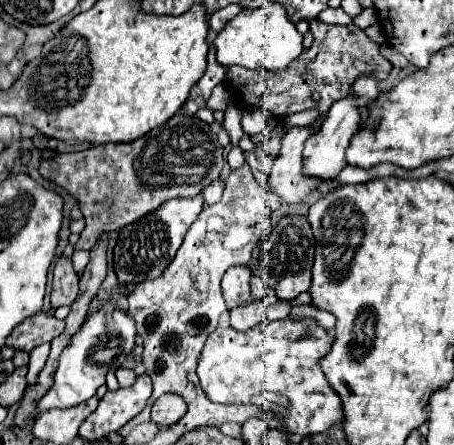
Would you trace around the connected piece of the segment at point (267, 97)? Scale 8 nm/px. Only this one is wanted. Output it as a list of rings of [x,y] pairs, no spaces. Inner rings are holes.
[[[319,19],[309,21],[309,31],[313,33],[313,45],[309,51],[305,51],[303,55],[299,55],[287,69],[283,71],[261,71],[261,69],[247,69],[247,67],[229,67],[227,71],[227,87],[231,89],[231,93],[239,99],[245,101],[249,107],[263,107],[267,109],[271,115],[275,117],[287,117],[293,115],[297,111],[305,111],[311,107],[317,107],[321,113],[329,111],[329,107],[343,99],[349,91],[349,87],[355,83],[355,79],[363,73],[367,73],[365,67],[371,67],[371,71],[391,71],[391,63],[379,53],[379,45],[373,43],[359,27],[351,25],[327,25]],[[313,93],[321,95],[321,101],[315,103],[313,101]]]

